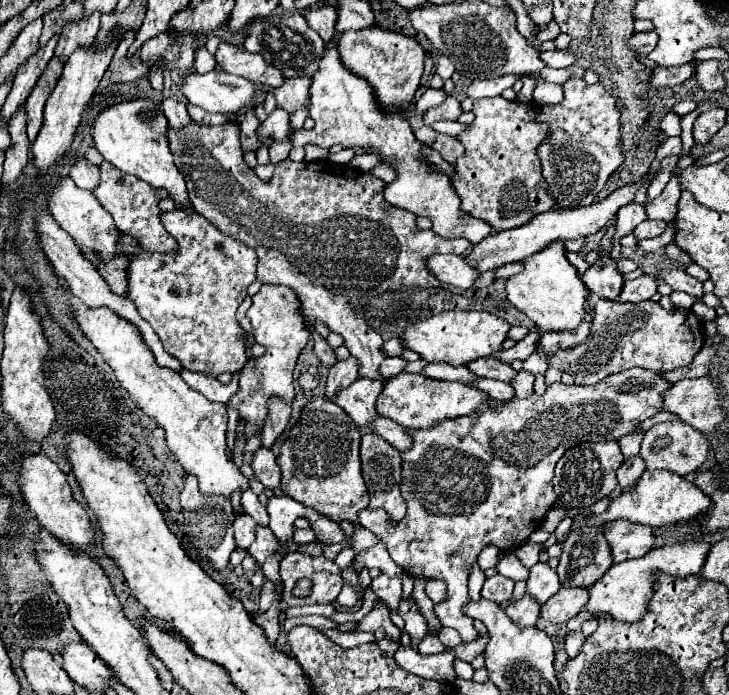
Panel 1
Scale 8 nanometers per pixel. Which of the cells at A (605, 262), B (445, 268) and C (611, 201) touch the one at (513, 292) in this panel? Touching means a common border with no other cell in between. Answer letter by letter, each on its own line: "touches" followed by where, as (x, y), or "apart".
A: touches (584, 284)
B: apart
C: touches (542, 248)

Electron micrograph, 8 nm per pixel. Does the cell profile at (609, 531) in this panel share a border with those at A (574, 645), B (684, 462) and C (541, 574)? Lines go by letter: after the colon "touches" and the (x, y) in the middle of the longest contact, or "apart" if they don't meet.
A: apart
B: apart
C: apart

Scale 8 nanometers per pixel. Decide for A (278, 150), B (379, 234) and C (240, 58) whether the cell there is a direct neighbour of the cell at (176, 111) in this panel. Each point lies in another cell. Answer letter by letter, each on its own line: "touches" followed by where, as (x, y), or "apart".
A: apart
B: touches (180, 128)
C: apart

